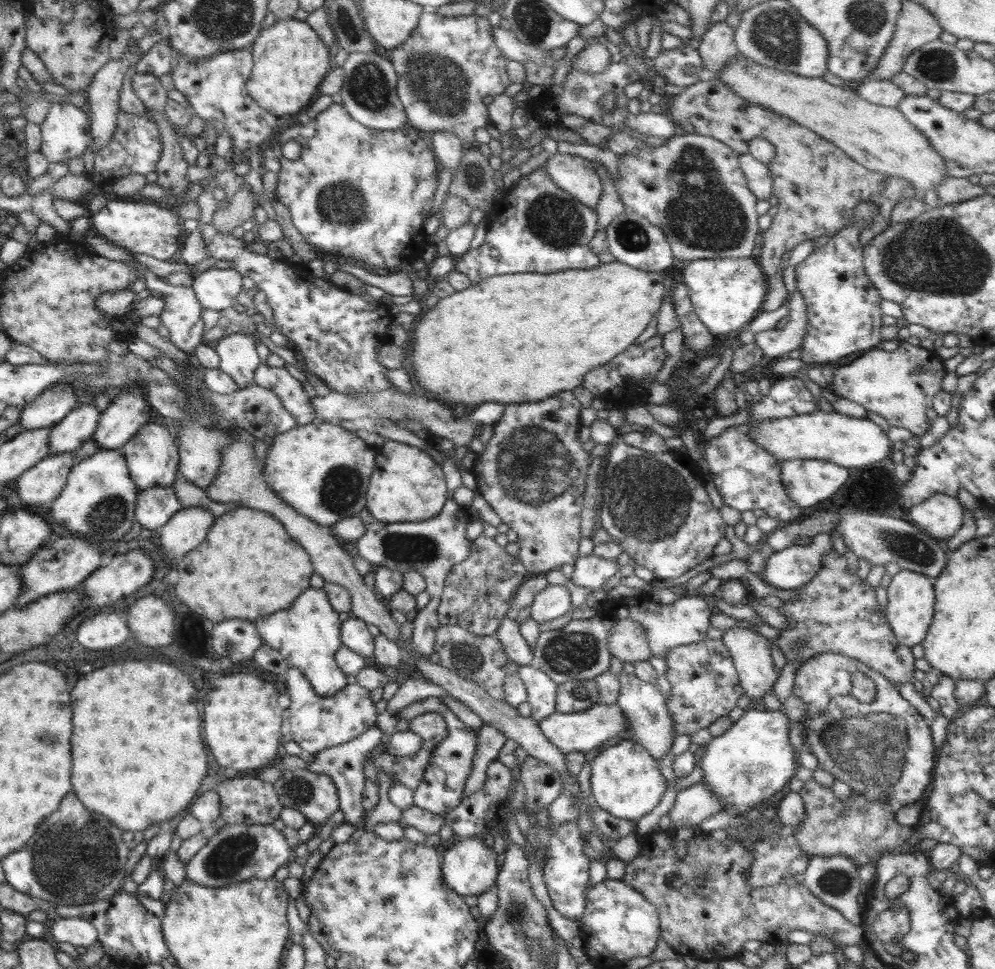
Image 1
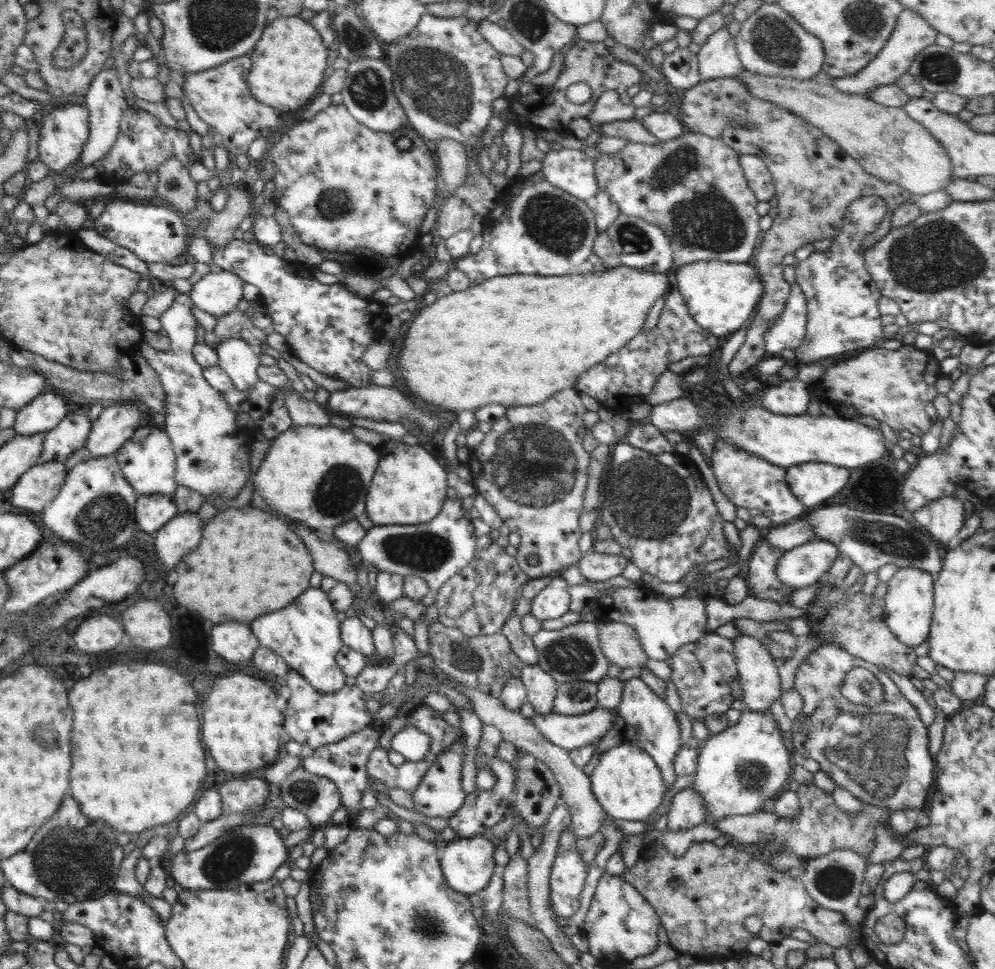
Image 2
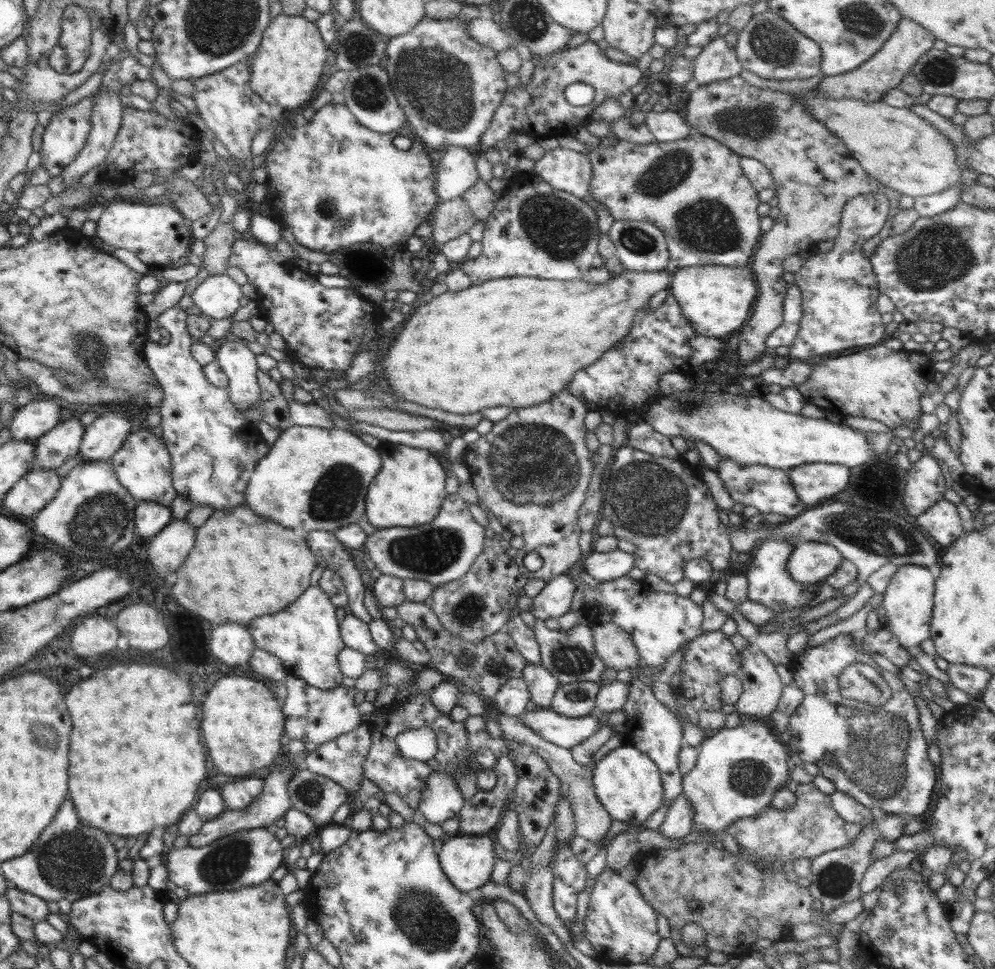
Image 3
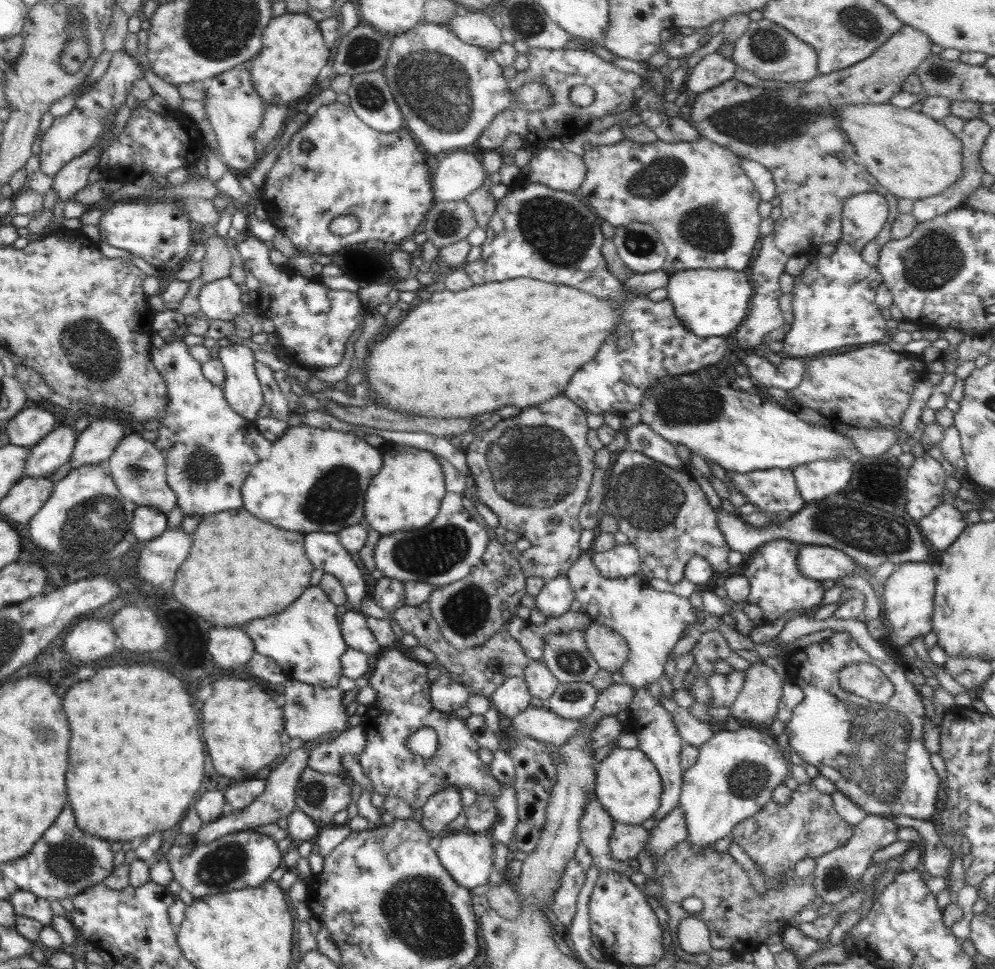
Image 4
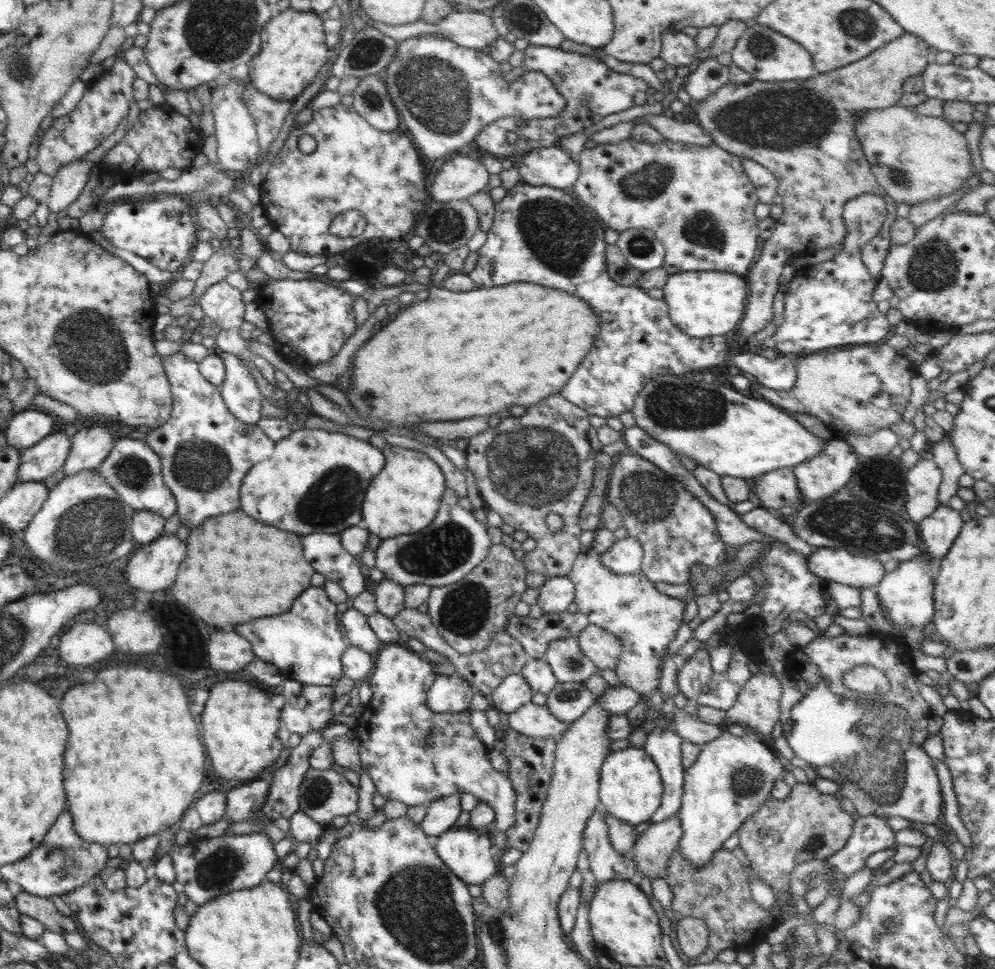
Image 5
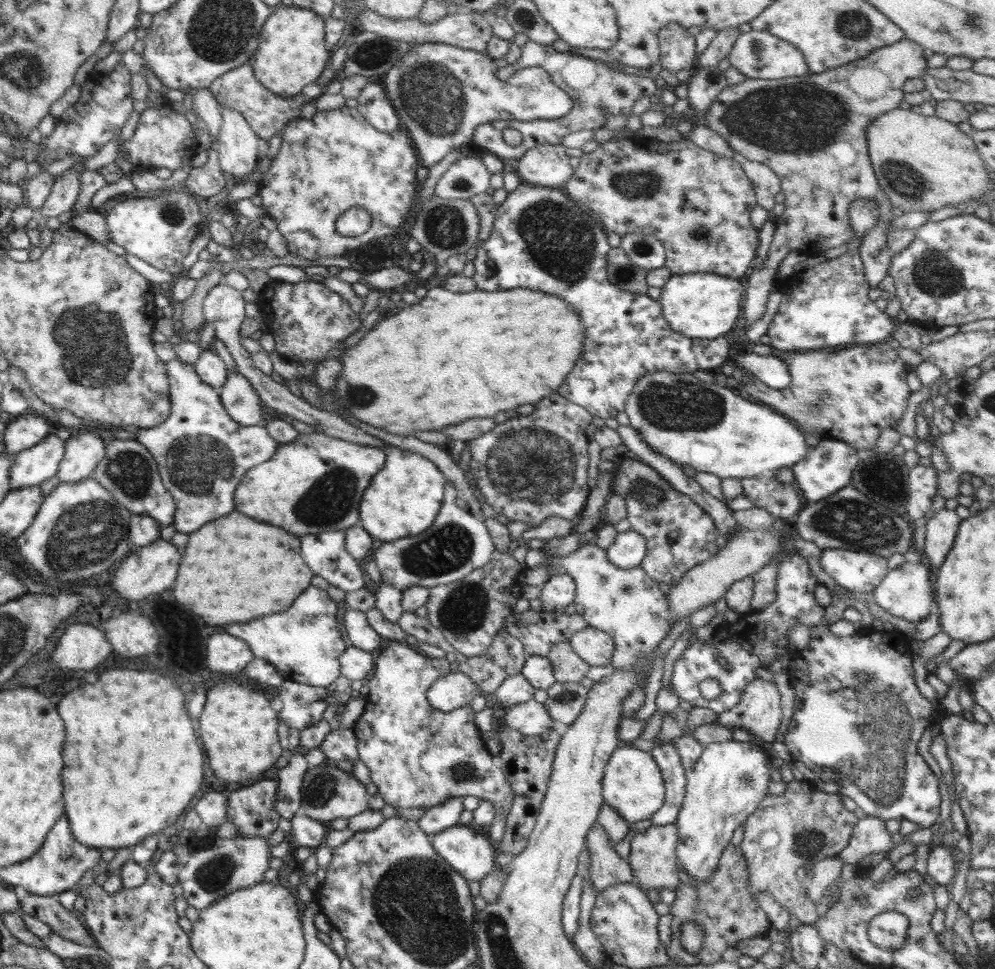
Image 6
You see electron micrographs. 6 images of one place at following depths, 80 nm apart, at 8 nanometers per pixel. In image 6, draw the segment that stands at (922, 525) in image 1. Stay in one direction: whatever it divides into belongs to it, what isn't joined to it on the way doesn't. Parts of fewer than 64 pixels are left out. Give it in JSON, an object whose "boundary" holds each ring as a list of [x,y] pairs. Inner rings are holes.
{"boundary":[[[942,509],[936,511],[927,520],[923,559],[937,569],[946,558],[954,544],[956,533],[961,523],[955,510]]]}

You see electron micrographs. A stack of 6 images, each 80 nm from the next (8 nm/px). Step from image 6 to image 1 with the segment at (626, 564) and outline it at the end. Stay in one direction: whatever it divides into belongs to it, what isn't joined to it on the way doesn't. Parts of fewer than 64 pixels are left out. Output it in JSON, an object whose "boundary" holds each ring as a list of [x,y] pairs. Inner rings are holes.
{"boundary":[[[595,554],[579,555],[574,563],[571,581],[580,588],[598,590],[619,569],[617,560],[606,560]]]}

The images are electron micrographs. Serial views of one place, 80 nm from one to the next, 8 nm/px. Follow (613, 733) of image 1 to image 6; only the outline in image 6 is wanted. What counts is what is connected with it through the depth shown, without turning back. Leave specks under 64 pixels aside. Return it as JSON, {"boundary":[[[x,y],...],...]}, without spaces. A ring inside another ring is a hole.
{"boundary":[[[534,699],[510,706],[503,718],[506,726],[526,736],[538,736],[553,729],[554,719],[542,703]]]}

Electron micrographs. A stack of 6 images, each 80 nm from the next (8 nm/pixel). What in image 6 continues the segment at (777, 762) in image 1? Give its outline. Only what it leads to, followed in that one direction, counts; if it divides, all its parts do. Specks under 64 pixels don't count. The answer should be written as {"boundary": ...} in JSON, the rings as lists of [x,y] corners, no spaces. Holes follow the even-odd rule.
{"boundary":[[[730,739],[705,745],[700,758],[685,773],[686,794],[675,822],[678,829],[675,853],[685,873],[704,882],[715,873],[734,830],[770,793],[772,764],[762,748]]]}

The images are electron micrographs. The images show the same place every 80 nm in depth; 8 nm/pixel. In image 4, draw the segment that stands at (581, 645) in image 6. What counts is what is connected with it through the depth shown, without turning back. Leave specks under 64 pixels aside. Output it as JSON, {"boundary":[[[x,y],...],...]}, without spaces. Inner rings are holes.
{"boundary":[[[592,622],[584,630],[584,642],[590,656],[601,669],[619,672],[628,659],[628,644],[620,634],[606,626]]]}

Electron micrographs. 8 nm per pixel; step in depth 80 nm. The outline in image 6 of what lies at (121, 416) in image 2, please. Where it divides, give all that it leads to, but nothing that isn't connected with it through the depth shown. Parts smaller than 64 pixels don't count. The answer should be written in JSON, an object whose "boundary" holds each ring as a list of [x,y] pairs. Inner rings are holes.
{"boundary":[[[80,428],[65,440],[65,453],[56,476],[62,483],[75,483],[91,476],[104,458],[106,442],[100,435]]]}

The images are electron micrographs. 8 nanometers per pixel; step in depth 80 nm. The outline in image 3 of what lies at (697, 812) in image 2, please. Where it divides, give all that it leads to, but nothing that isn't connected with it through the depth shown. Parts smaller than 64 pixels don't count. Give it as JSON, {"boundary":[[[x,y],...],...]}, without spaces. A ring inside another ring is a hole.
{"boundary":[[[682,793],[669,804],[665,820],[658,831],[667,839],[681,839],[692,832],[694,825],[693,806],[689,805],[687,796]]]}

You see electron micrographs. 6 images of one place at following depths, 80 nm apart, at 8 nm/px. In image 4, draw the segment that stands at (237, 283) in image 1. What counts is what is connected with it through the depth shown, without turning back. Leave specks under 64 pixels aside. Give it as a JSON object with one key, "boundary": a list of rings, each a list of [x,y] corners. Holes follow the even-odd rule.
{"boundary":[[[229,277],[208,282],[201,287],[198,302],[200,304],[200,314],[204,314],[209,319],[226,320],[236,322],[242,318],[244,305],[240,299],[241,290],[238,284]]]}

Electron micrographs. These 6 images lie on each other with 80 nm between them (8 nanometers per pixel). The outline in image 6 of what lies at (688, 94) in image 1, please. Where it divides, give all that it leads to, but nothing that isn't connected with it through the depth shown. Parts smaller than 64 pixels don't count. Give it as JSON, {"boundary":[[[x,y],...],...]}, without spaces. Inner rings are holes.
{"boundary":[[[904,37],[894,44],[873,50],[866,56],[838,66],[836,68],[816,74],[810,73],[798,78],[786,77],[782,79],[760,79],[747,77],[738,84],[726,85],[718,94],[710,108],[705,110],[706,125],[716,132],[730,145],[730,149],[736,151],[739,158],[758,162],[768,166],[781,181],[781,192],[786,197],[784,212],[780,218],[776,218],[773,240],[767,253],[767,261],[762,270],[756,270],[748,278],[746,288],[746,303],[741,312],[748,325],[760,320],[765,312],[769,294],[776,289],[780,269],[784,265],[786,251],[799,250],[812,255],[823,252],[829,248],[836,248],[851,240],[854,234],[849,224],[848,210],[858,200],[876,202],[880,210],[880,218],[876,226],[867,230],[867,234],[859,247],[859,255],[863,262],[865,280],[870,287],[878,287],[886,277],[890,268],[893,252],[887,243],[887,230],[894,217],[892,204],[878,184],[876,174],[868,154],[868,141],[866,127],[881,114],[899,107],[904,100],[905,92],[903,84],[914,77],[921,77],[927,71],[927,59],[924,57],[924,49],[913,40]]]}

